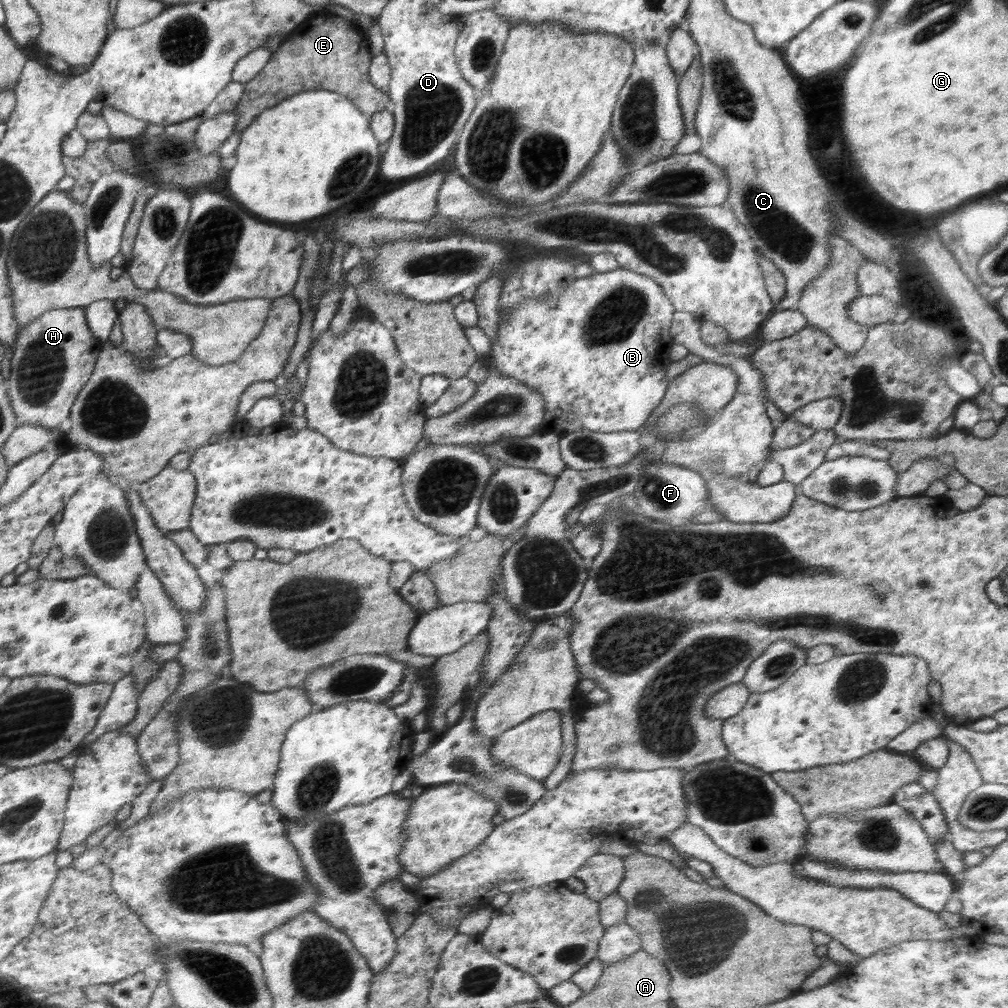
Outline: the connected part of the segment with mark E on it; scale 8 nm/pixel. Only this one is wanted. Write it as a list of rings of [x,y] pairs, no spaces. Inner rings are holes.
[[[327,12],[311,16],[285,37],[268,64],[244,84],[244,92],[234,110],[237,112],[235,132],[244,132],[262,110],[272,108],[298,92],[309,90],[334,91],[346,95],[368,114],[380,113],[391,107],[391,100],[388,94],[370,83],[369,66],[372,59],[368,37],[353,19],[332,16]]]

